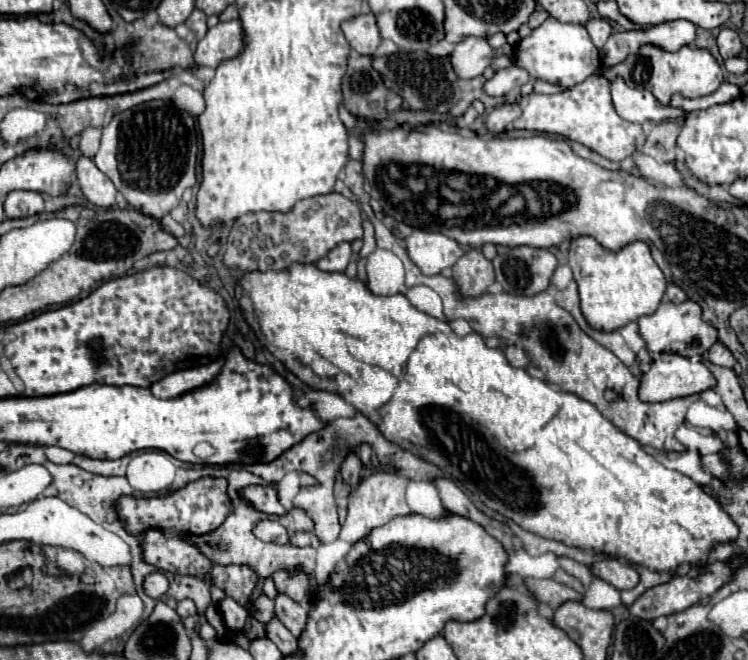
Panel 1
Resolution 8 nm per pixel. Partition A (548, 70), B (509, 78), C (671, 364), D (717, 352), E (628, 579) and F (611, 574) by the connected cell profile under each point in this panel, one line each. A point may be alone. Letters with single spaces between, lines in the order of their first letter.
A
B
C
D
E F

